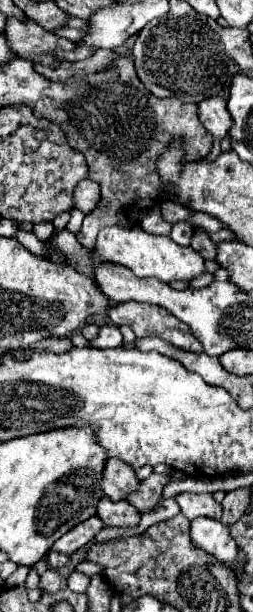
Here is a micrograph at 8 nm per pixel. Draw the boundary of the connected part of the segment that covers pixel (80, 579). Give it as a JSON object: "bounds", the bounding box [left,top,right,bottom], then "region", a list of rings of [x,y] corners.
{"bounds":[67,571,91,593],"region":[[[78,571],[71,573],[67,580],[68,588],[70,588],[75,593],[85,593],[90,584],[91,578],[85,574]]]}

